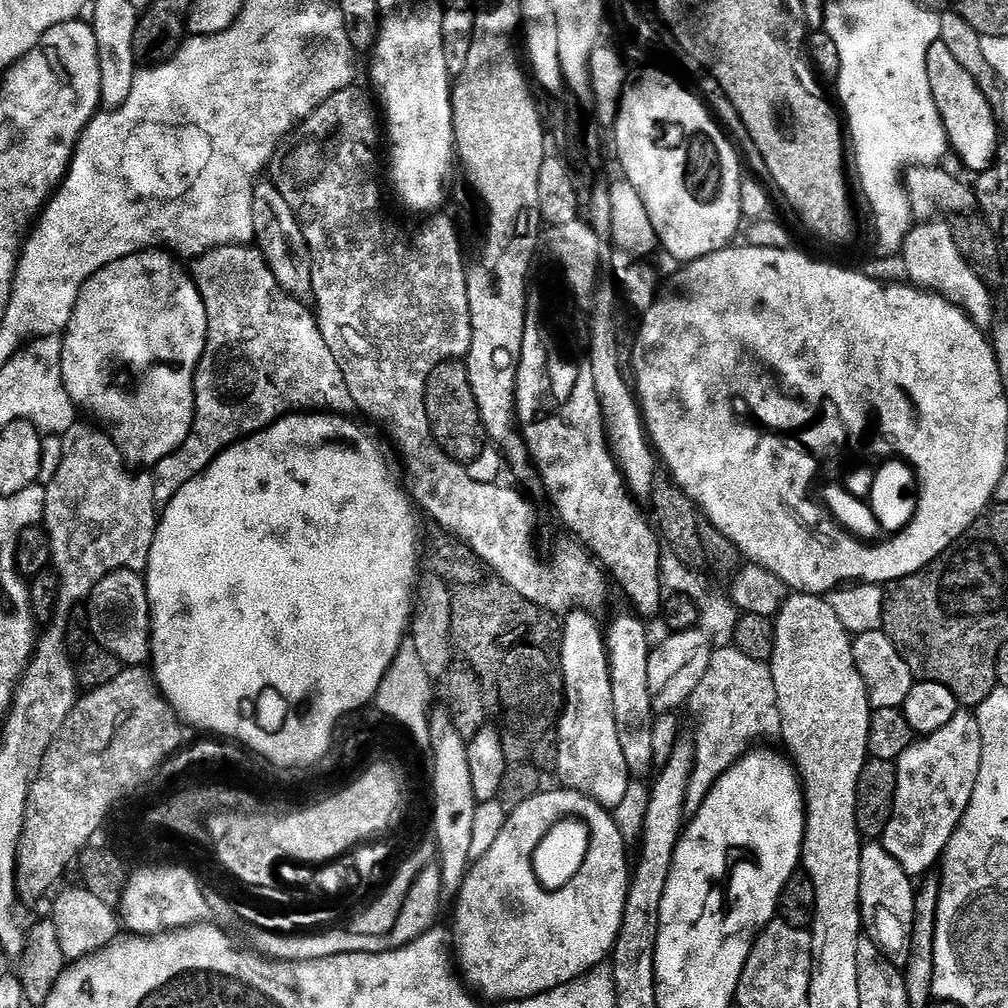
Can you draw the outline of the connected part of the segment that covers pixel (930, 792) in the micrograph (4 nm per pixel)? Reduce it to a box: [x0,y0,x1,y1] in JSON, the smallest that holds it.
[882,710,982,878]

